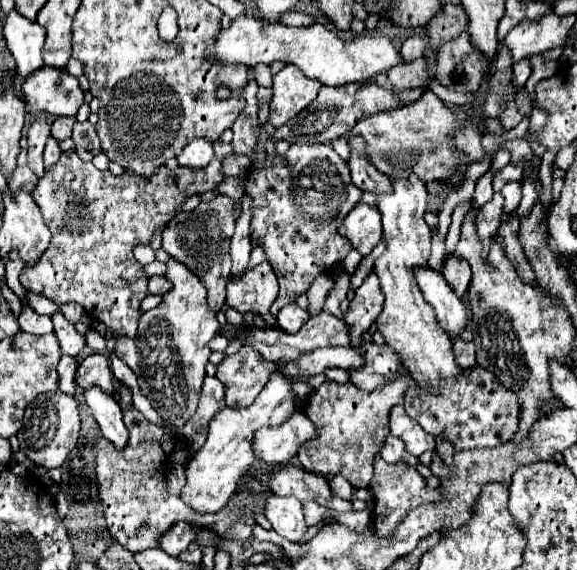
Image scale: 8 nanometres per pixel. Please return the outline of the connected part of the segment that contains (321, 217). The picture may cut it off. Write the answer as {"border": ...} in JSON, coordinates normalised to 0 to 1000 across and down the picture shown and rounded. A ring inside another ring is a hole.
{"border":[[[572,249],[506,253],[496,274],[464,274],[451,295],[437,295],[426,340],[440,347],[437,425],[451,428],[471,463],[485,512],[468,551],[482,554],[485,540],[513,530],[555,477],[572,477],[610,439],[607,421],[586,411],[582,396],[624,351],[624,330],[607,316],[600,284],[579,267]]]}

